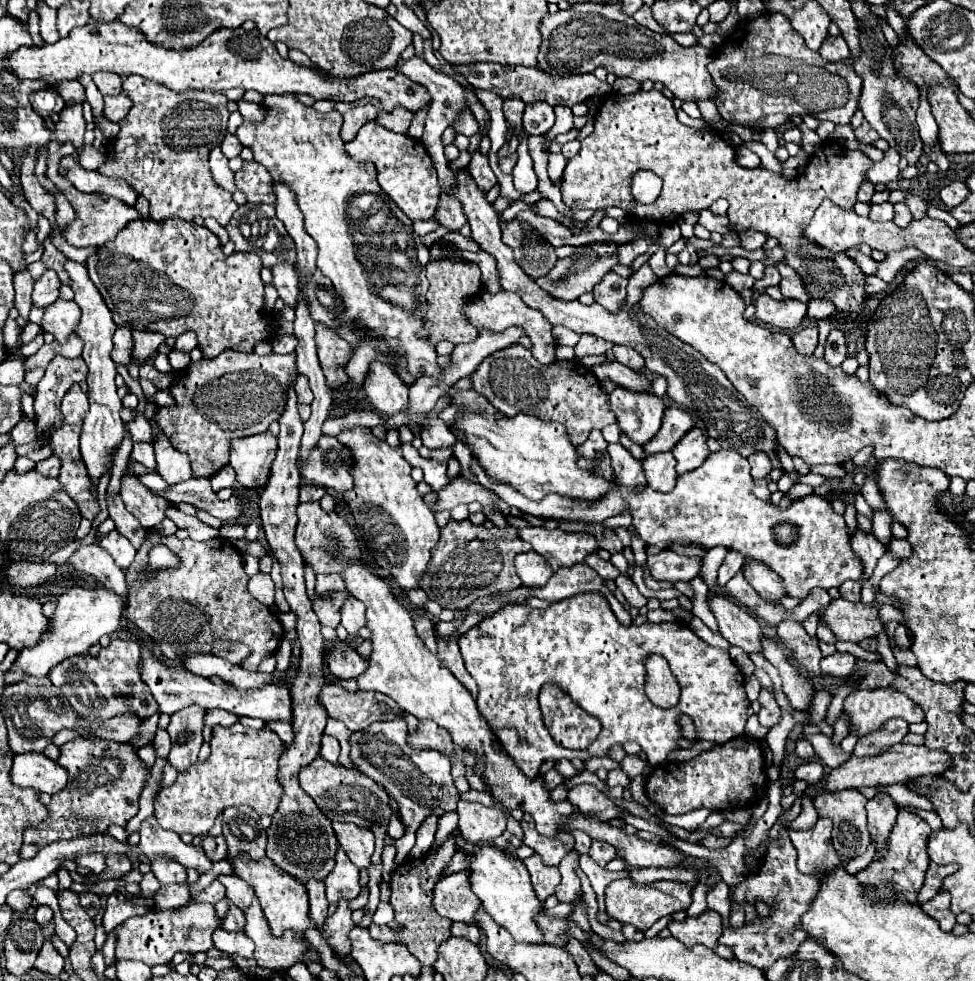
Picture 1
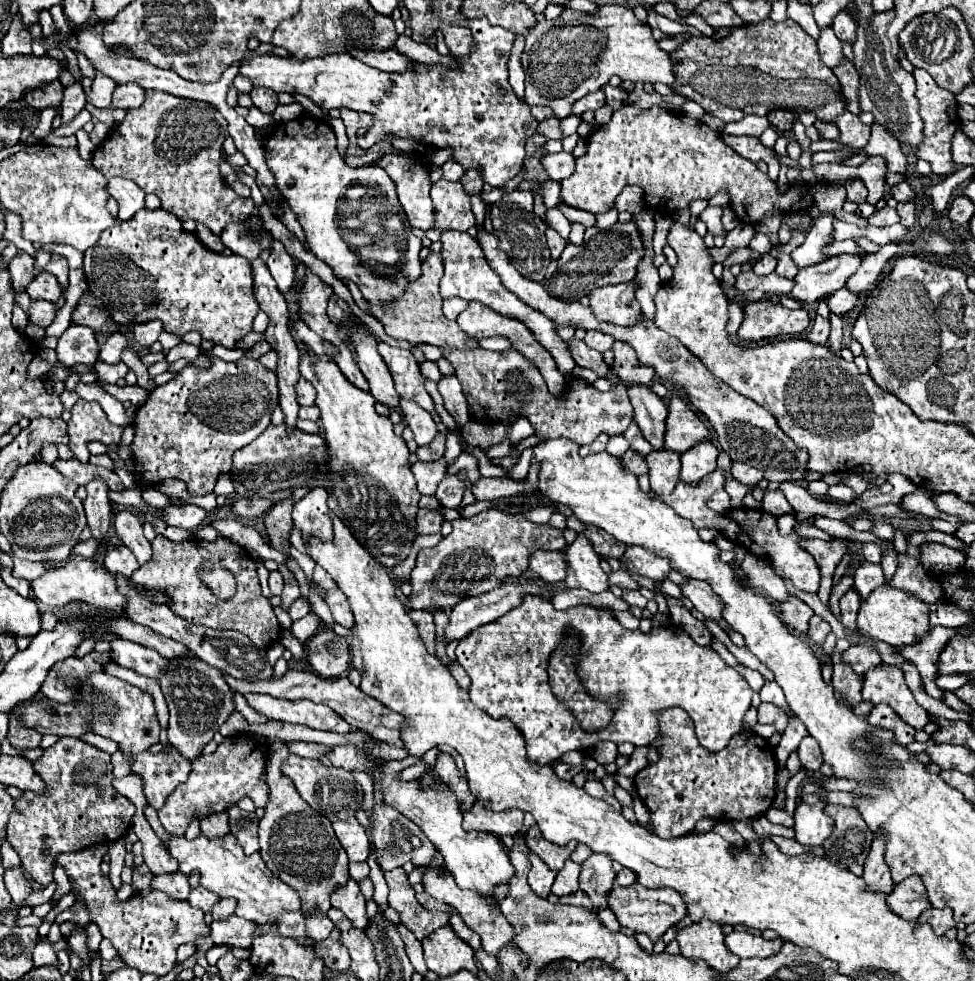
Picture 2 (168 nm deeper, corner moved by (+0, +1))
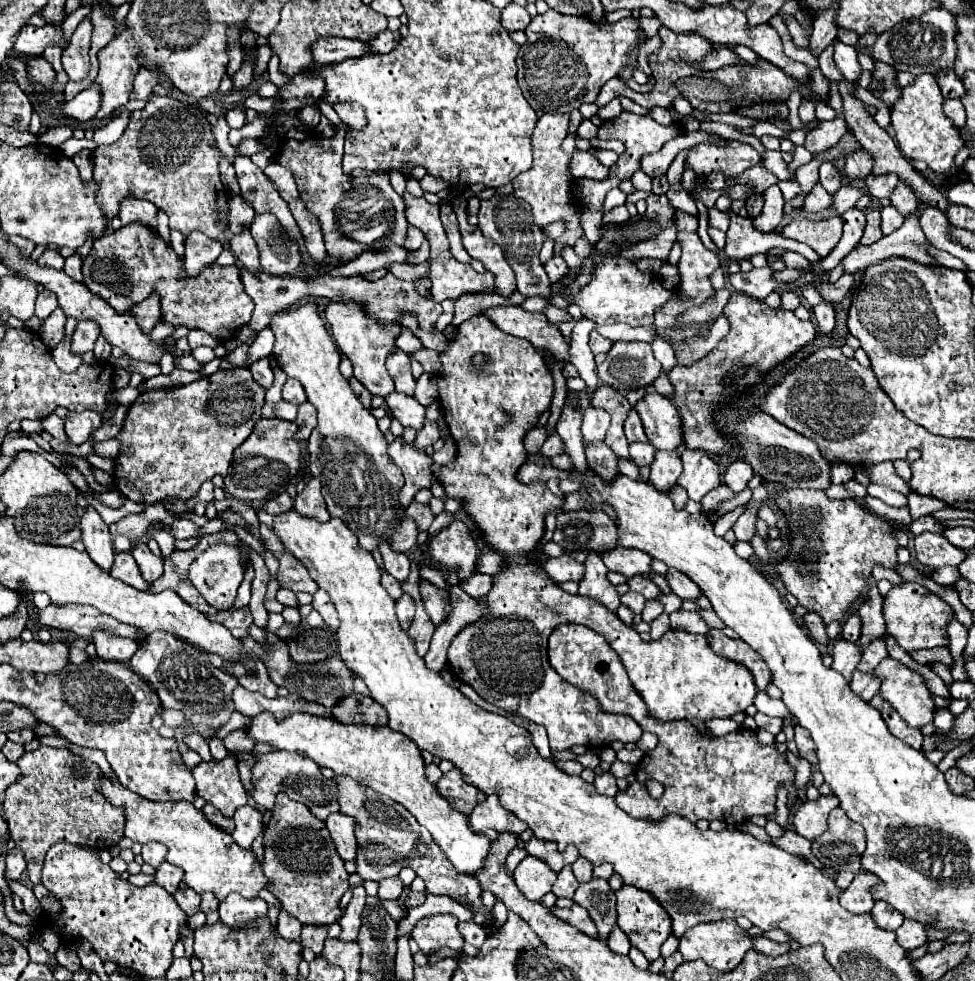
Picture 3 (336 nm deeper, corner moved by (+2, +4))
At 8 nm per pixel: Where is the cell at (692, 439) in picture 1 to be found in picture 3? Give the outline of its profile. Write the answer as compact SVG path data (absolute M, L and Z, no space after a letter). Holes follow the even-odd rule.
M686 449L680 457L682 457L684 471L676 483L686 489L692 501L700 501L708 491L720 485L718 463L708 453Z

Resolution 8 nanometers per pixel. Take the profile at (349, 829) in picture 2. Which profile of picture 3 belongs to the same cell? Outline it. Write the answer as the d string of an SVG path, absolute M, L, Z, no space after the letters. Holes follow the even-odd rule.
M332 813L326 819L326 827L330 831L330 837L334 841L334 847L338 851L338 855L344 861L352 861L356 855L356 837L354 837L354 819L348 815L340 815L340 813Z

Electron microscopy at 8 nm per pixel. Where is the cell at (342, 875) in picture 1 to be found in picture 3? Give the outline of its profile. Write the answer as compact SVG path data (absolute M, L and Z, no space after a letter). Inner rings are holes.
M362 885L354 887L354 897L346 907L344 917L338 921L342 927L342 933L338 935L340 941L356 941L358 937L358 929L360 929L360 913L364 909L364 899L366 899L366 891Z

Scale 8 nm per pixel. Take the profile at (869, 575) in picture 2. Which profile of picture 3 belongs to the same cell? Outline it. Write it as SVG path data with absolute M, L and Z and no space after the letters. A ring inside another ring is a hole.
M870 589L870 597L868 601L860 607L858 611L860 619L862 619L862 635L858 639L858 647L860 651L864 651L872 641L882 639L886 635L886 621L882 617L882 599L878 589Z

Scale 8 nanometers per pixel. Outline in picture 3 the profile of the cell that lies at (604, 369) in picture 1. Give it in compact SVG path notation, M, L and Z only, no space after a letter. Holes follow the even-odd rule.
M498 305L486 309L482 315L504 333L528 339L536 349L548 349L558 361L568 361L570 347L556 325L548 323L544 313L530 313L514 305Z

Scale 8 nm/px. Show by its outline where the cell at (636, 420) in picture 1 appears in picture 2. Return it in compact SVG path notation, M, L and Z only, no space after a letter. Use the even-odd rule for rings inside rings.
M628 386L628 398L634 408L634 422L642 430L642 436L654 448L662 448L668 416L666 404L648 386Z

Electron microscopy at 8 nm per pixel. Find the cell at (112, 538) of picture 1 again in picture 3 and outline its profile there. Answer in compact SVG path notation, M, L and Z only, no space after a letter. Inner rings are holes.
M118 553L116 555L116 563L112 567L112 577L128 583L130 587L136 587L140 591L146 591L148 589L148 583L144 583L138 567L136 567L136 561L132 559L130 553Z

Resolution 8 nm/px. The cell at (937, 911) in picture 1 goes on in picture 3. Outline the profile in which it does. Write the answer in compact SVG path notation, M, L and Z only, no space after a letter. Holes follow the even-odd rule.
M904 919L904 923L896 929L896 941L906 951L916 949L916 947L920 947L920 945L924 945L928 941L926 939L926 929L930 929L930 927L924 925L924 923L916 923L912 919L910 921Z

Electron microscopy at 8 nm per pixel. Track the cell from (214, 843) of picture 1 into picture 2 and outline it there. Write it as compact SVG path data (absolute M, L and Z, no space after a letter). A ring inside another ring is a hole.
M226 812L210 814L210 818L204 818L200 822L200 828L206 838L222 838L228 834L228 814Z

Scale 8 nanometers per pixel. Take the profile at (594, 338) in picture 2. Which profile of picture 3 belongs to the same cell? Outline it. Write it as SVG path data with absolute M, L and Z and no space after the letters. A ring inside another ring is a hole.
M592 331L592 333L590 333L590 349L592 349L594 355L598 355L598 353L608 353L610 347L612 347L612 341L610 341L610 339L602 337L598 331Z

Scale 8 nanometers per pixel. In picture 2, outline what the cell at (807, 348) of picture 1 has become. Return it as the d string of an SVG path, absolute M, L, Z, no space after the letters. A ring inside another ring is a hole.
M816 316L812 328L810 328L808 336L806 336L806 340L808 340L808 342L814 342L814 344L826 344L828 332L830 332L830 322L824 320L822 316Z

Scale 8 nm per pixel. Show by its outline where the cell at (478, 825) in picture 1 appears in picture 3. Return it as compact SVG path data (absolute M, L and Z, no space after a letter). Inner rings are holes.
M490 795L482 805L478 805L472 815L470 815L470 825L474 829L496 829L496 831L516 831L518 835L528 829L528 825L520 819L516 819L516 815L512 815L510 811L506 811L504 807L500 807L496 795Z

